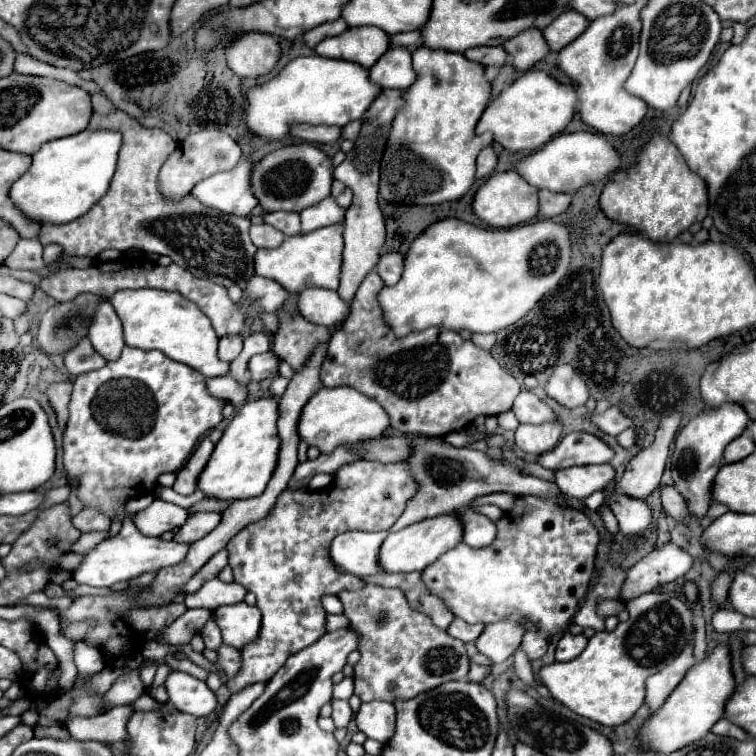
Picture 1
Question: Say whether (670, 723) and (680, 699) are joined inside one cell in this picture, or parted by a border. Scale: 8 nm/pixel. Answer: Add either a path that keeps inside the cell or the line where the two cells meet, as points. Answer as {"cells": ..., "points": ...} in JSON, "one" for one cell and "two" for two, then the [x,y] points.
{"cells":"one","points":[[678,711]]}

